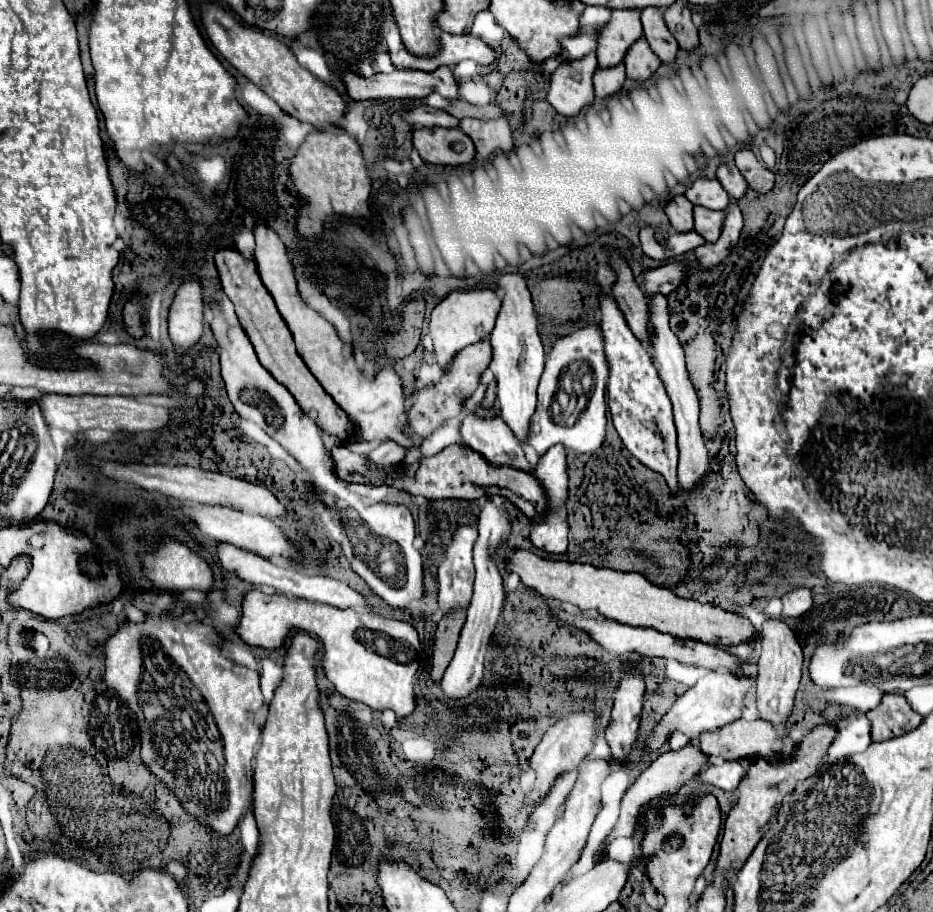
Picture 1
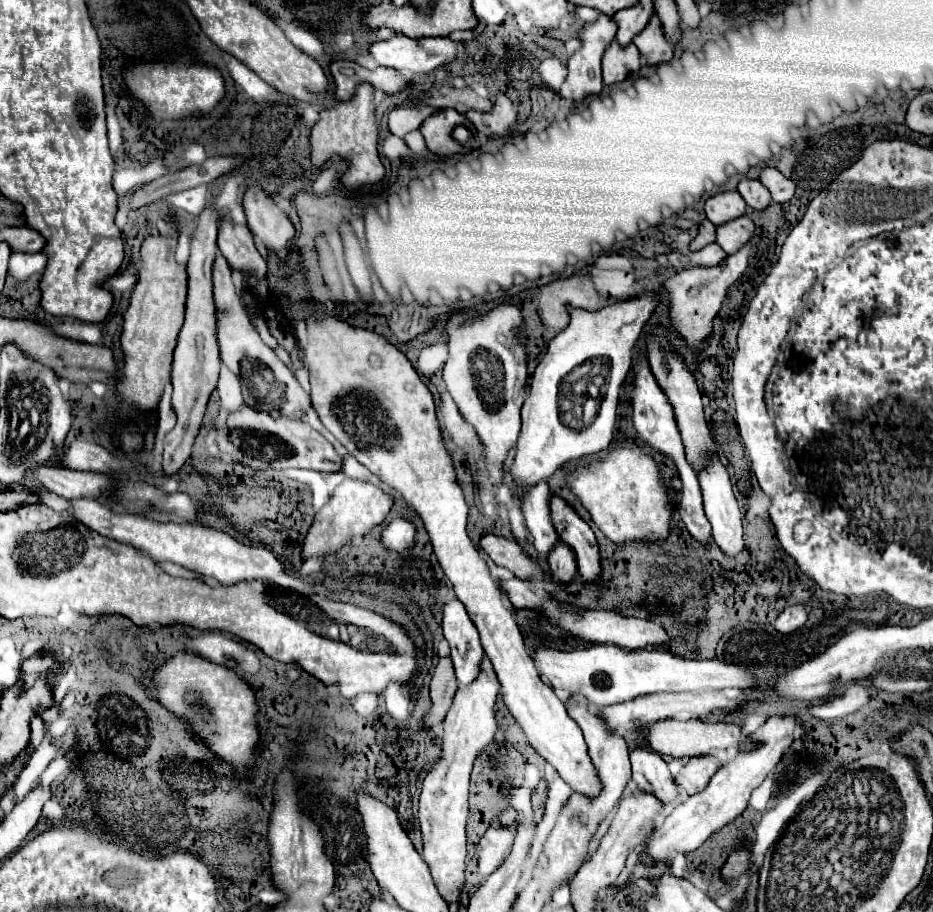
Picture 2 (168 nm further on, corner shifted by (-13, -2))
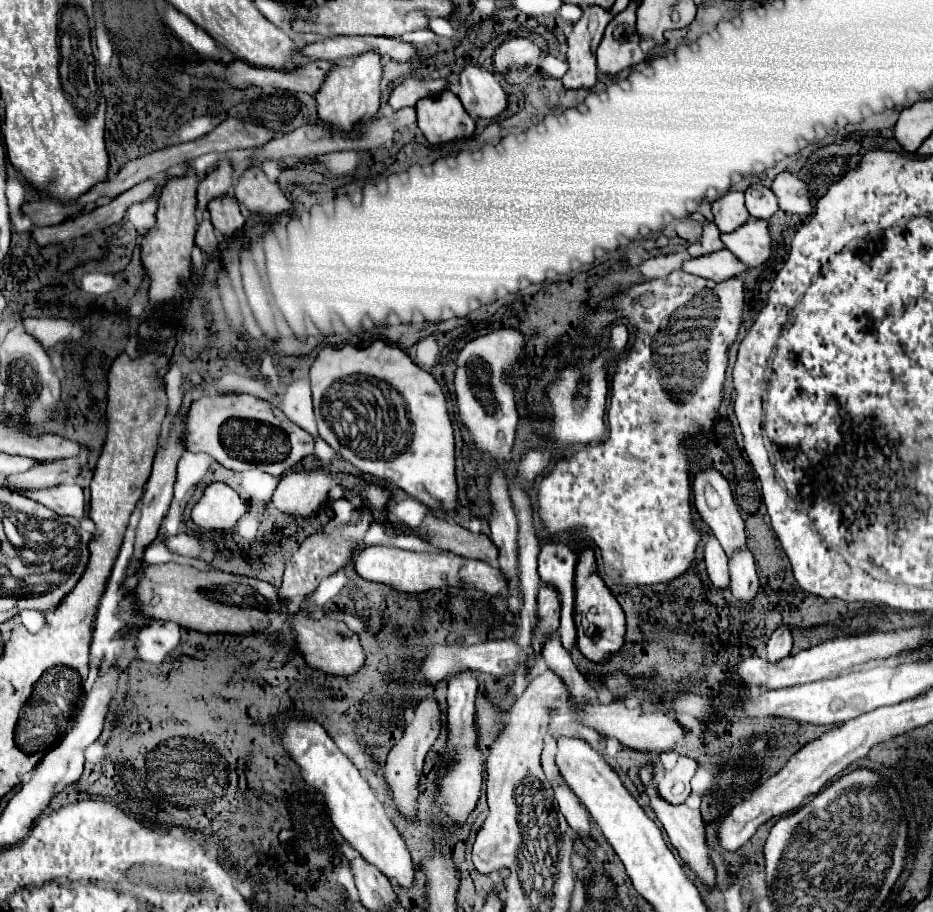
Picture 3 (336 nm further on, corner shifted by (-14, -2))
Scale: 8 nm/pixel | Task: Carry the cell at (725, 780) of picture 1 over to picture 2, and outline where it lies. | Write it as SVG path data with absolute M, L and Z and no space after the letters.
M711 755L691 757L689 763L679 771L679 775L673 777L675 785L679 785L687 795L695 795L705 789L711 775L719 769L719 761Z

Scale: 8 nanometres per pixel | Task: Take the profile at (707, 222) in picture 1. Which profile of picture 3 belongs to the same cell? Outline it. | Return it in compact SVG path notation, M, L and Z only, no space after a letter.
M750 217L742 227L722 235L722 243L748 267L756 267L770 257L768 223Z

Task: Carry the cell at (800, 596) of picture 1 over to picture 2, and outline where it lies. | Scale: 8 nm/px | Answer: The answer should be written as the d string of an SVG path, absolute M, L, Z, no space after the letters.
M793 605L793 607L787 607L775 621L775 629L781 633L781 635L789 635L793 631L797 631L799 627L803 627L803 623L807 621L807 615L809 615L809 607L801 607L801 605Z

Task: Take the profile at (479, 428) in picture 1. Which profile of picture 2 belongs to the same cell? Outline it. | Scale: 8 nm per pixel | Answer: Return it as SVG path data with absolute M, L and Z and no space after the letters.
M539 483L521 495L523 515L527 529L533 537L533 545L541 555L549 555L559 543L559 533L551 523L549 511L549 487L547 483Z

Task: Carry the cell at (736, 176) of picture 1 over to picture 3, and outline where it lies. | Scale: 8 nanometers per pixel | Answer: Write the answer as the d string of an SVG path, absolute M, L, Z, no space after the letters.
M754 183L746 189L746 209L756 219L770 219L778 211L776 195L762 183Z

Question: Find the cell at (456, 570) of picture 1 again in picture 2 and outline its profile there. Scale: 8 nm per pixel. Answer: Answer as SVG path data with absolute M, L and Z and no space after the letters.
M457 597L445 605L441 627L451 649L449 657L453 661L457 681L461 685L473 683L479 675L479 667L485 651L479 641L479 631L471 623L463 603Z

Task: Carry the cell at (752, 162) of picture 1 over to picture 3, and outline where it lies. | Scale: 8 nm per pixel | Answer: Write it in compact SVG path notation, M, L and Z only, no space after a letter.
M780 173L772 183L772 191L778 197L778 205L782 211L796 213L796 215L810 213L812 205L810 205L806 183L794 177L792 173Z

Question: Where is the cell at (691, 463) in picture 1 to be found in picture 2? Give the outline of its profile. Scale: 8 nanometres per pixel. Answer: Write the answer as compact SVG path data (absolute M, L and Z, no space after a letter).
M719 459L707 469L699 473L699 483L703 491L703 505L705 505L705 515L713 525L713 539L719 545L719 549L727 557L737 557L743 551L743 533L741 533L741 511L737 505L737 499L731 489L731 481L727 475L727 469L721 465Z

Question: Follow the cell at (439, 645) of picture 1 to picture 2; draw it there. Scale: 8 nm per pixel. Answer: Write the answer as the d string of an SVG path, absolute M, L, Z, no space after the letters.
M441 657L437 667L435 667L435 673L431 677L431 683L429 683L431 709L421 719L423 729L433 729L435 725L443 723L443 719L445 719L445 715L453 703L455 691L457 691L457 679L453 673L451 659Z

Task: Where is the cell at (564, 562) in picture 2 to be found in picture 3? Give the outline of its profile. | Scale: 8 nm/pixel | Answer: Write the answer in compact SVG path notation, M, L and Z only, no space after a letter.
M542 585L538 591L538 613L540 613L540 627L532 637L532 647L540 653L542 641L546 635L558 629L560 625L560 593L552 585Z

